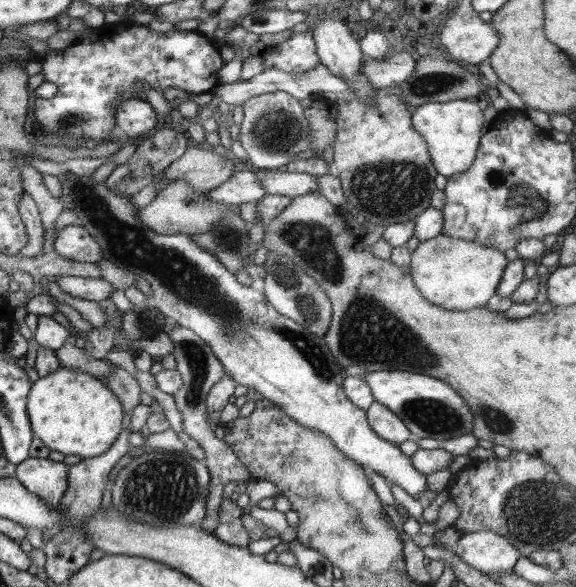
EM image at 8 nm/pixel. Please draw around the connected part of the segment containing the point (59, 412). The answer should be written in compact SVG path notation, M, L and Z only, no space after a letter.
M60 367L60 370L50 373L48 376L40 377L38 381L34 381L33 390L30 391L28 398L28 413L30 424L33 428L33 434L48 447L51 451L60 451L62 455L80 455L82 458L98 457L106 453L113 446L113 443L119 438L120 431L122 431L122 421L124 421L124 408L122 408L122 401L112 392L109 387L102 384L100 380L78 370L70 370Z

